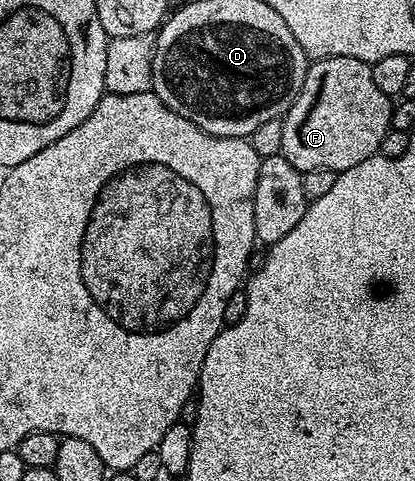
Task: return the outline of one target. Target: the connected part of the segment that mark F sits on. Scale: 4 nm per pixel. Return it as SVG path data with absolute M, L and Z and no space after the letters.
M325 56L316 58L308 65L308 73L302 82L302 90L282 117L282 146L280 155L288 159L301 174L310 170L345 172L358 162L377 155L382 138L392 126L393 101L374 83L372 65L358 58Z

